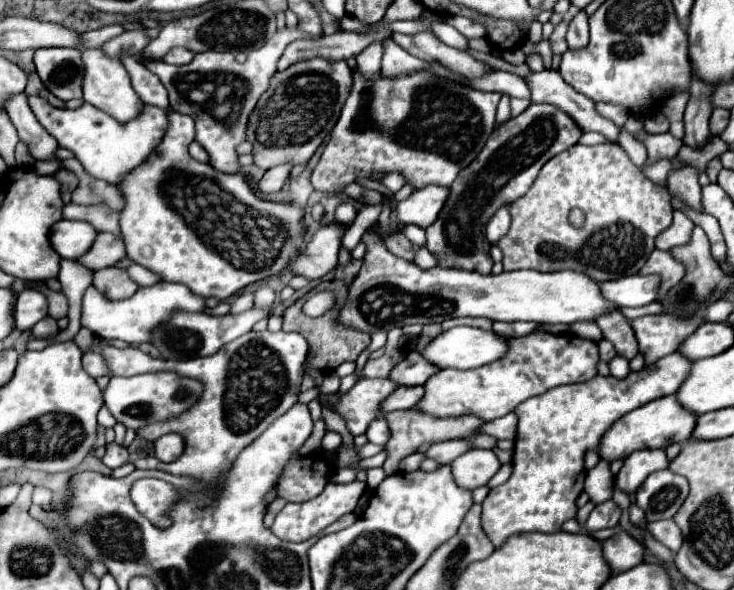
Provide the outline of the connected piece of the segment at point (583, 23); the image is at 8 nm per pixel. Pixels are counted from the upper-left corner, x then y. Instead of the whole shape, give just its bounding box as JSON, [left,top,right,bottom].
[567,11,589,49]

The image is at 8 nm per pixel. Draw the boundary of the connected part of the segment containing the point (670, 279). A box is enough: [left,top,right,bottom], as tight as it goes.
[639,251,685,299]

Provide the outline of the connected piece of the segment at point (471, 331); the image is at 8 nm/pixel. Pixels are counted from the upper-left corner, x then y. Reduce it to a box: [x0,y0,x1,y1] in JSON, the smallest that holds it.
[423,327,511,369]

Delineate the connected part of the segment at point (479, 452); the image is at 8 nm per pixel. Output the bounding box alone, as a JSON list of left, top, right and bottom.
[451,449,501,491]

